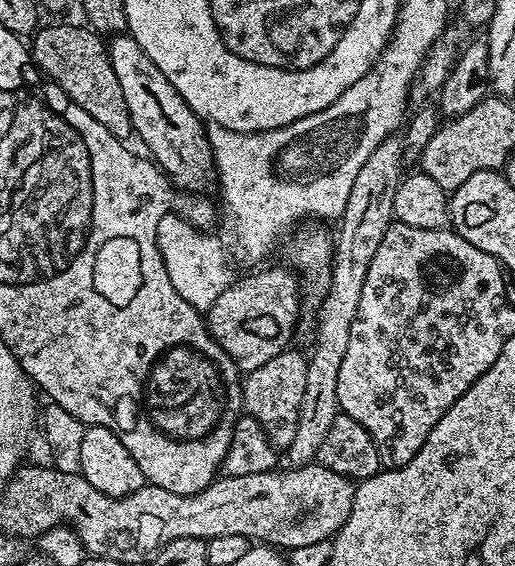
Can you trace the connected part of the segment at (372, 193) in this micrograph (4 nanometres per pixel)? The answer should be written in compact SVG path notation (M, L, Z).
M401 136L385 137L368 155L364 167L352 183L352 195L337 222L334 245L334 267L330 276L330 292L322 298L318 308L318 331L314 335L314 354L306 362L304 403L300 403L300 419L296 427L296 439L284 450L291 466L309 465L317 458L320 443L328 435L332 423L340 416L336 383L340 379L340 363L344 363L344 351L348 351L350 328L360 307L360 291L364 291L364 279L368 279L368 267L372 267L372 255L384 239L384 231L394 221L394 196L396 187L403 179L404 141Z

